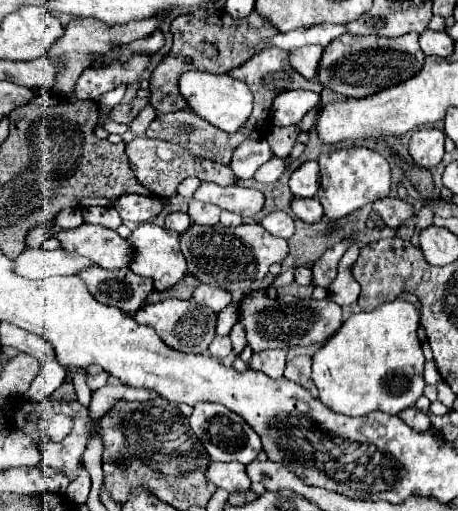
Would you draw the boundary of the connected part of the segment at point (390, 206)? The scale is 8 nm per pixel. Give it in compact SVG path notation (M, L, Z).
M389 197L389 199L381 199L373 203L373 211L385 221L385 225L389 229L397 229L401 227L407 219L413 217L415 207L403 199L397 197Z

